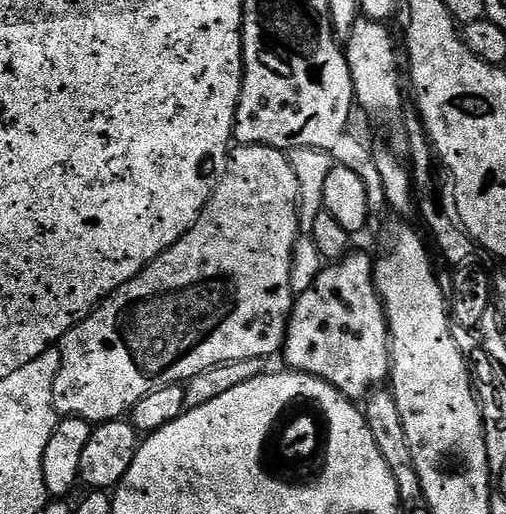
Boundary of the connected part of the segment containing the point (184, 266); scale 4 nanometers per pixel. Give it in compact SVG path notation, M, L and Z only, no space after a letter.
M236 146L229 155L227 174L223 176L215 192L211 194L211 200L199 214L199 220L169 250L160 253L144 271L137 273L137 277L121 285L112 295L108 295L87 318L82 319L74 329L63 336L57 347L61 353L61 369L53 385L53 405L56 416L83 419L92 425L111 423L114 419L122 419L134 411L141 397L162 387L186 384L188 379L197 377L197 373L205 373L205 369L213 369L222 363L245 361L249 357L280 354L283 342L287 340L287 326L297 298L296 288L291 288L291 266L295 263L295 242L299 238L301 238L301 232L297 173L293 173L293 165L289 165L286 154L275 147Z

